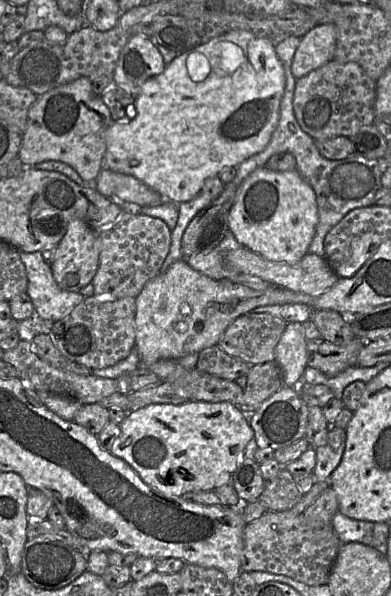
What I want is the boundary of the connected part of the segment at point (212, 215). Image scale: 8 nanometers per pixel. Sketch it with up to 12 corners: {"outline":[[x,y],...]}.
{"outline":[[238,185],[190,221],[183,259],[211,252],[230,232],[228,214]]}

